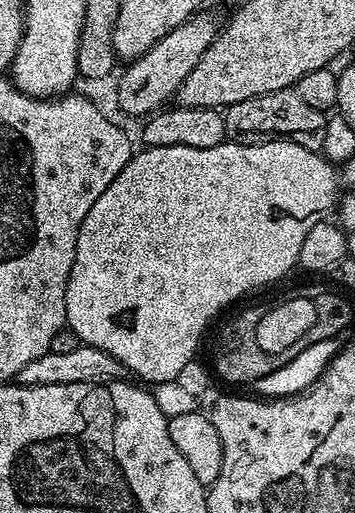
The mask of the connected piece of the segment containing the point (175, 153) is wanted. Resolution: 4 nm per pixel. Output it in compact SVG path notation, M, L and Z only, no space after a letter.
M229 140L216 148L184 148L183 146L146 146L135 153L130 163L123 168L120 176L100 192L100 200L92 204L84 224L80 224L76 236L76 256L72 260L72 272L68 276L66 289L66 326L76 332L79 343L100 348L116 360L120 360L127 371L136 374L143 383L157 384L173 382L177 379L184 364L195 361L198 341L206 330L206 325L225 308L229 302L237 300L241 294L254 290L257 286L266 286L277 278L282 278L290 269L298 266L300 247L308 232L316 224L327 221L332 211L339 205L338 174L335 163L322 157L318 150L309 150L307 146L291 142L264 142L260 146L245 146Z

